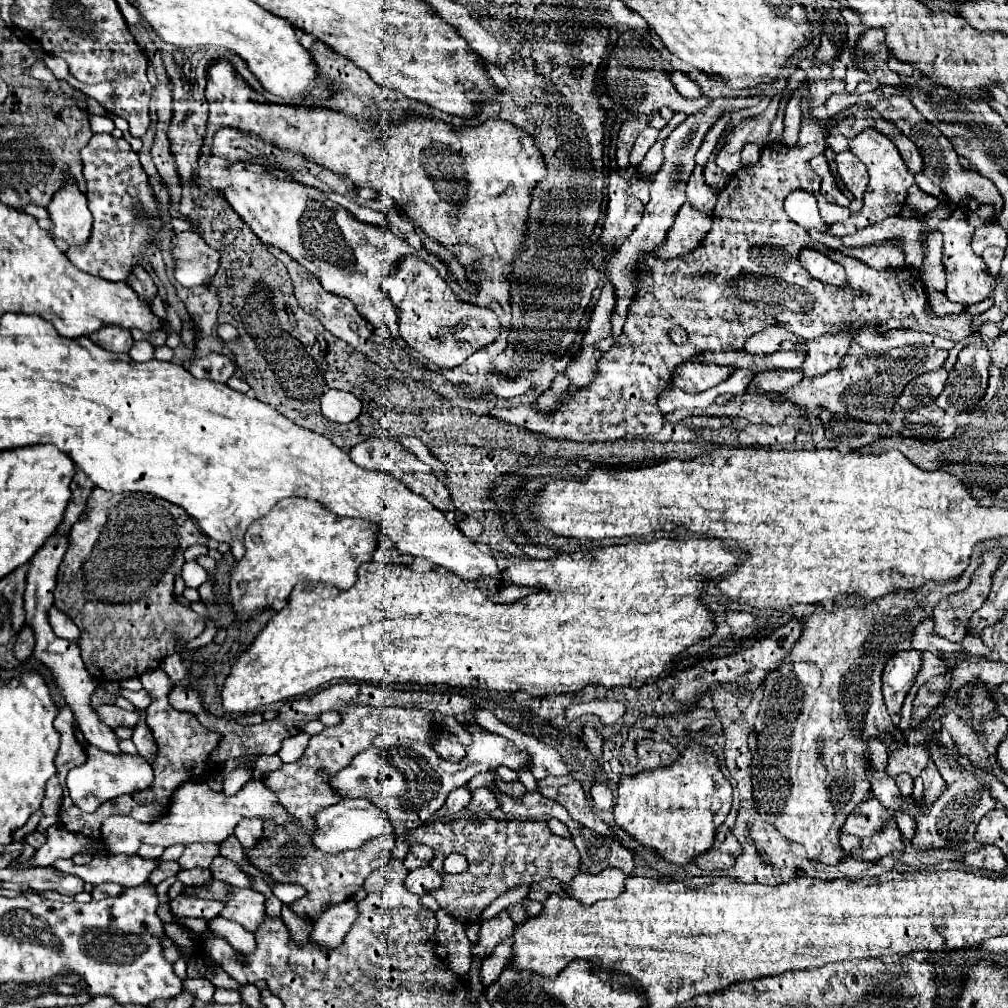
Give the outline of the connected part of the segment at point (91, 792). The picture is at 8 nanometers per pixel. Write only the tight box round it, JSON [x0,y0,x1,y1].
[67,746,153,812]

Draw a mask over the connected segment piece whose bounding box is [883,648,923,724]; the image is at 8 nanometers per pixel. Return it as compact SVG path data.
M905 650L897 652L889 662L885 664L883 670L883 696L885 696L885 706L887 712L893 720L893 724L899 724L901 718L901 704L913 686L917 672L921 670L923 654L917 650Z

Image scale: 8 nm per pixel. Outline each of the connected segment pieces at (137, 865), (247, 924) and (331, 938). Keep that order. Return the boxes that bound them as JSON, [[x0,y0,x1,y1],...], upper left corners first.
[[52,854,157,888],[185,880,265,932],[311,898,357,948]]

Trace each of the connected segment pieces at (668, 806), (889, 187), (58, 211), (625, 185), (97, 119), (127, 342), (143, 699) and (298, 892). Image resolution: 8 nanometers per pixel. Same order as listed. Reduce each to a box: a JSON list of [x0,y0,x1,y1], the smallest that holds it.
[[613,744,731,864],[829,128,913,237],[47,176,91,246],[599,172,643,252],[89,116,113,134],[91,326,133,352],[121,689,151,710],[273,884,307,904]]

